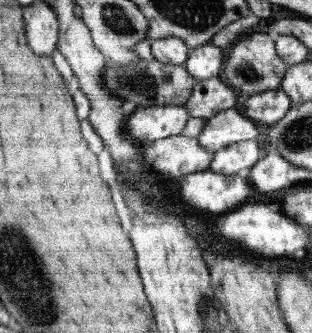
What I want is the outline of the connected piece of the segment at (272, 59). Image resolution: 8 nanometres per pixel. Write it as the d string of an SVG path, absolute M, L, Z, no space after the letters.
M250 32L239 38L230 47L227 63L223 64L222 80L239 94L254 95L255 93L277 90L282 86L289 66L278 56L277 42L269 33Z

